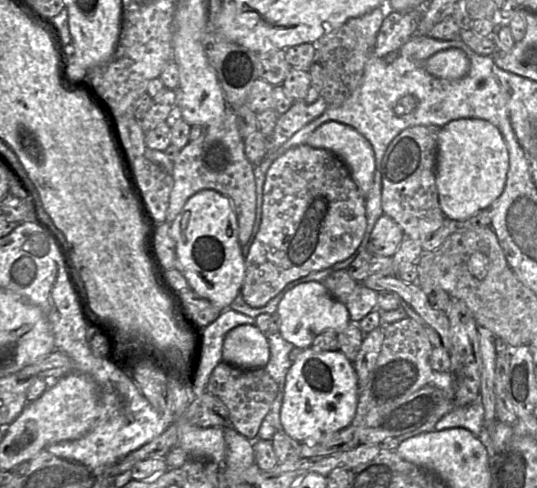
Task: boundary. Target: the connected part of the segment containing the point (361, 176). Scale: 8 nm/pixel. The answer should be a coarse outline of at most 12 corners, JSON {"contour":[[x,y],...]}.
{"contour":[[329,121],[306,144],[348,167],[365,199],[374,182],[370,142],[351,126]]}

